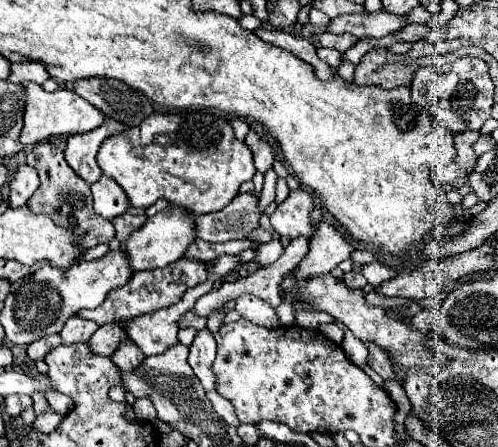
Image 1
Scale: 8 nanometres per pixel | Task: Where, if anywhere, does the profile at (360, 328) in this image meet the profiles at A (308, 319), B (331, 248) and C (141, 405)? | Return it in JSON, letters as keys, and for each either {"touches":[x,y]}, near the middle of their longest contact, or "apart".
{"A":{"touches":[325,312]},"B":{"touches":[307,279]},"C":"apart"}

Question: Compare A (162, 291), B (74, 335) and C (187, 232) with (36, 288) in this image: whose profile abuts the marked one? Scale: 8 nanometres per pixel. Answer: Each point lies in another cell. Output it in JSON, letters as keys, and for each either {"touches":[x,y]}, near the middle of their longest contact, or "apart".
{"A":{"touches":[105,295]},"B":{"touches":[66,320]},"C":{"touches":[127,259]}}

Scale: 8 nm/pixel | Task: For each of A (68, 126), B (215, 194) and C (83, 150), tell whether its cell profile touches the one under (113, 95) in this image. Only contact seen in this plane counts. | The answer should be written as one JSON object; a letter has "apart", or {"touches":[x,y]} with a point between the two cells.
{"A":{"touches":[90,103]},"B":{"touches":[141,121]},"C":{"touches":[118,120]}}

